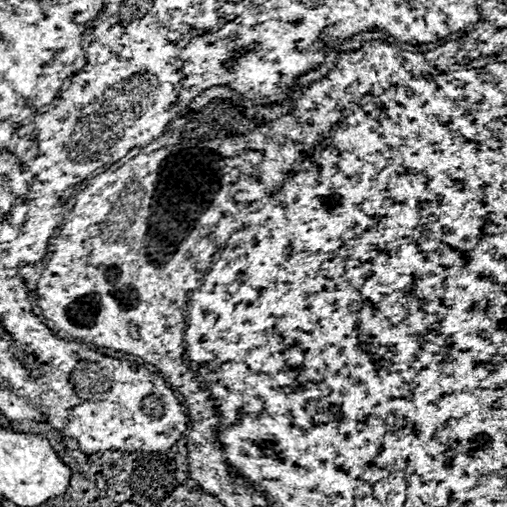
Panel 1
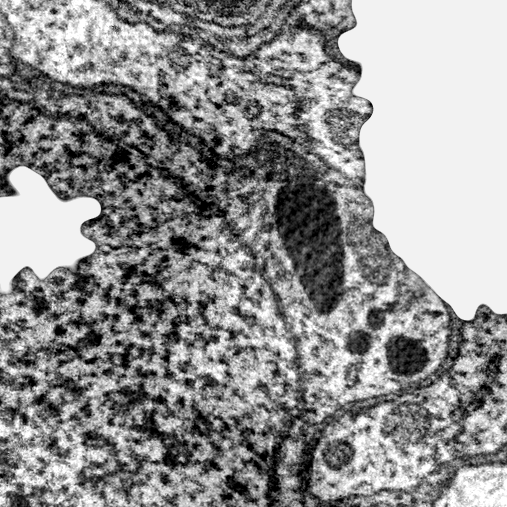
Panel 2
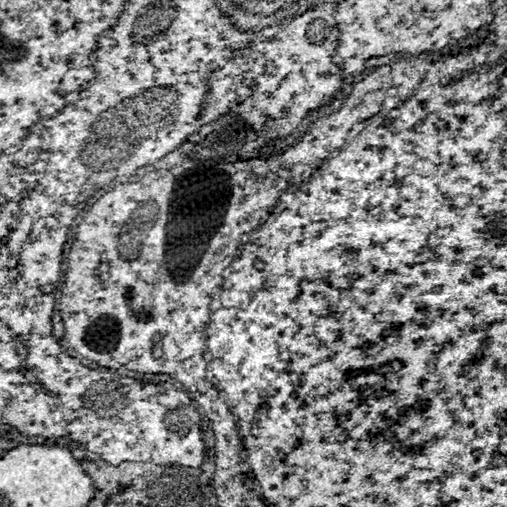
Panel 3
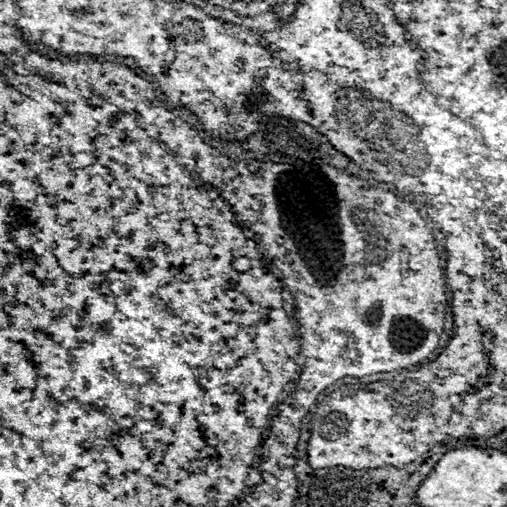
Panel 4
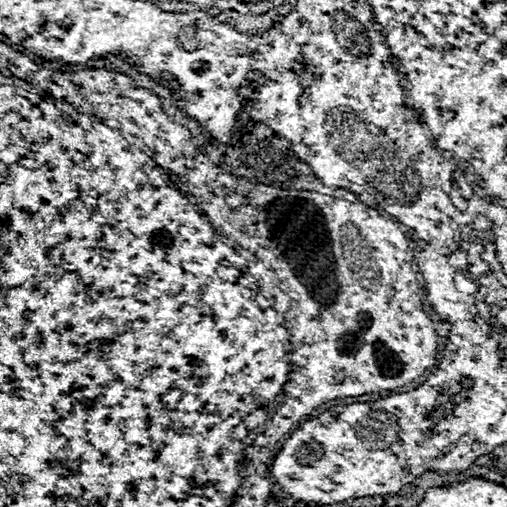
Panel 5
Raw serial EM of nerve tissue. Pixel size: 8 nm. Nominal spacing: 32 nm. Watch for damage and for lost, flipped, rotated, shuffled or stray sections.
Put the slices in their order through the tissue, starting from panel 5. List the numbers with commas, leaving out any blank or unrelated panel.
5, 1, 2, 3, 4

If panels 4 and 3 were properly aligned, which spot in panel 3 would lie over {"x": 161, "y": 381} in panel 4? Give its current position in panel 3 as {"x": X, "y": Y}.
{"x": 337, "y": 385}

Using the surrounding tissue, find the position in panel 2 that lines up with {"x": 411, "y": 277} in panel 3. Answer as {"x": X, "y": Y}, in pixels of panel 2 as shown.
{"x": 101, "y": 306}

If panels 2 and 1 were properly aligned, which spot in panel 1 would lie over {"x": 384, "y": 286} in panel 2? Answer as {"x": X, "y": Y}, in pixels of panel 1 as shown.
{"x": 105, "y": 248}

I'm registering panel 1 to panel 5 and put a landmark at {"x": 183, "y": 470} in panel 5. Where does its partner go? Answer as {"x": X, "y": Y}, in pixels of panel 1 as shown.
{"x": 282, "y": 432}

